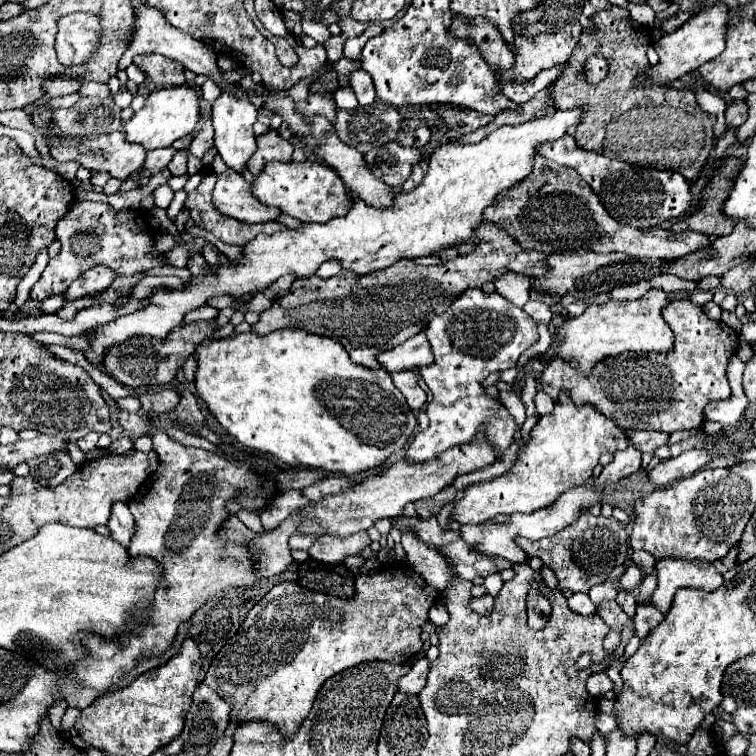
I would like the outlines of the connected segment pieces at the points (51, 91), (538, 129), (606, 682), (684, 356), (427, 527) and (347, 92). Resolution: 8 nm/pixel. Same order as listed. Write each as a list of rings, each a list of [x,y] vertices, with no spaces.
[[[52,78],[52,80],[46,80],[44,82],[44,88],[46,88],[46,96],[40,98],[38,102],[44,102],[44,100],[50,100],[54,96],[66,96],[66,94],[72,94],[80,88],[80,82],[78,80],[70,80],[70,78]]]
[[[586,108],[556,110],[554,114],[534,118],[518,126],[500,126],[478,144],[440,144],[430,156],[428,172],[422,184],[412,192],[398,190],[392,210],[366,206],[354,192],[350,192],[354,196],[354,206],[342,218],[334,218],[326,224],[302,224],[298,230],[286,230],[272,236],[258,234],[242,248],[244,256],[240,262],[230,262],[228,268],[214,266],[218,270],[216,278],[192,278],[186,290],[158,288],[148,298],[148,306],[144,310],[96,328],[96,336],[90,342],[90,350],[86,352],[88,362],[102,362],[106,348],[120,344],[132,336],[164,338],[172,328],[182,324],[182,318],[188,310],[204,306],[208,298],[222,294],[234,298],[240,298],[248,292],[256,294],[286,274],[308,278],[314,276],[318,266],[330,258],[340,260],[346,270],[362,276],[392,266],[394,260],[400,258],[430,256],[438,248],[458,246],[464,242],[478,244],[476,230],[484,222],[484,208],[494,204],[494,198],[498,198],[502,190],[510,190],[510,186],[516,186],[522,182],[522,178],[528,178],[530,170],[534,168],[538,146],[566,136],[570,126],[580,124],[584,110]]]
[[[598,672],[598,674],[592,674],[592,676],[588,678],[588,692],[590,692],[592,696],[600,698],[600,696],[604,696],[604,694],[610,692],[610,690],[614,690],[614,684],[612,684],[612,680],[608,678],[606,672]]]
[[[672,300],[666,310],[662,310],[664,320],[674,330],[674,350],[668,354],[654,354],[654,352],[628,352],[604,358],[602,362],[594,364],[590,374],[582,374],[582,370],[574,370],[570,362],[562,362],[562,358],[554,358],[544,374],[542,382],[550,382],[550,388],[544,388],[552,399],[556,398],[562,390],[570,390],[570,396],[578,404],[592,404],[604,416],[616,422],[620,428],[638,428],[638,430],[662,430],[662,432],[676,432],[676,430],[690,430],[698,428],[704,422],[704,406],[710,400],[726,400],[730,396],[730,386],[726,380],[726,364],[728,358],[738,350],[738,334],[724,322],[710,320],[702,306],[684,300]]]
[[[400,518],[398,524],[396,524],[400,530],[414,530],[424,542],[430,542],[430,544],[436,544],[438,548],[440,546],[446,546],[450,540],[458,540],[458,532],[454,530],[442,530],[438,520],[436,518],[428,518],[428,520],[418,520],[418,518]]]
[[[344,86],[344,88],[338,88],[334,92],[334,100],[336,100],[336,106],[338,108],[346,108],[346,110],[354,110],[358,106],[358,100],[354,96],[354,90],[350,86]]]

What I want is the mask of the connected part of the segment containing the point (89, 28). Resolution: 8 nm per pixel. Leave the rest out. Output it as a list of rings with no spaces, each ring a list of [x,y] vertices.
[[[68,14],[58,20],[56,54],[64,66],[76,66],[96,54],[102,38],[102,20],[96,14]]]

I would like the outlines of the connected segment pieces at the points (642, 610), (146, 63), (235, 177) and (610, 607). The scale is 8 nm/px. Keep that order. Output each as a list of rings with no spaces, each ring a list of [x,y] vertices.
[[[638,604],[636,608],[636,616],[634,616],[634,626],[636,626],[636,636],[638,638],[646,638],[648,632],[658,626],[664,620],[664,614],[652,606],[652,604]]]
[[[148,54],[148,56],[136,56],[134,64],[146,74],[146,78],[152,84],[158,86],[180,86],[186,82],[184,78],[184,68],[174,62],[168,60],[160,54]]]
[[[218,154],[214,158],[212,170],[218,174],[218,182],[212,192],[212,202],[222,214],[246,224],[278,220],[282,212],[274,206],[258,202],[252,194],[252,186],[238,172],[230,170]]]
[[[616,600],[602,602],[602,604],[598,606],[598,614],[604,618],[604,622],[606,622],[610,628],[614,628],[614,626],[622,628],[622,626],[624,626],[624,622],[628,620],[626,612],[616,604]]]

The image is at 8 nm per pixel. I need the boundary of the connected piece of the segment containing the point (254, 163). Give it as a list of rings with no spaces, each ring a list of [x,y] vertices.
[[[270,130],[270,132],[258,136],[256,142],[258,142],[258,150],[254,152],[254,156],[250,158],[247,166],[255,177],[261,174],[262,166],[266,166],[266,162],[272,162],[272,160],[288,162],[288,160],[292,160],[294,144],[288,140],[282,140],[276,130]]]

